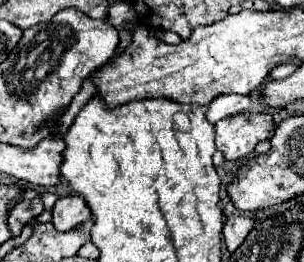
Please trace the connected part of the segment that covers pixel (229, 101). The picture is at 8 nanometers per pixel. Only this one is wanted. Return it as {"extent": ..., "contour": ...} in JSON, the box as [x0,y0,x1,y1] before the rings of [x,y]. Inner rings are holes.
{"extent":[207,95,251,123],"contour":[[[219,95],[213,105],[207,109],[207,119],[209,123],[217,123],[229,115],[237,115],[241,111],[247,111],[251,107],[251,97],[243,95]]]}

